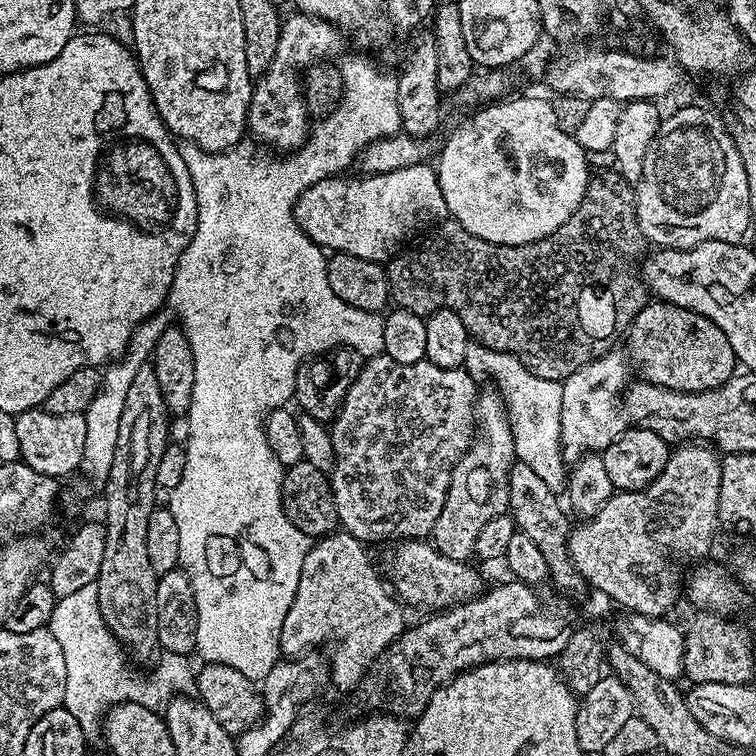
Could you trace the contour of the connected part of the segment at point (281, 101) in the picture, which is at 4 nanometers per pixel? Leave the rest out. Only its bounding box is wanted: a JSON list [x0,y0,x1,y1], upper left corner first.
[247,15,338,154]

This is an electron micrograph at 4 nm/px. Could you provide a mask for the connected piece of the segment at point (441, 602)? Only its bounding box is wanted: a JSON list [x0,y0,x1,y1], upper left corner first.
[387,540,485,610]

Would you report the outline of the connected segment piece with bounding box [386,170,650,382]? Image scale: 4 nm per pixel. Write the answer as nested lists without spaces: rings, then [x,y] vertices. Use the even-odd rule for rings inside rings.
[[[611,171],[593,175],[582,202],[578,202],[578,210],[554,234],[546,234],[541,240],[518,246],[495,244],[470,234],[470,230],[455,220],[445,219],[427,233],[429,236],[417,248],[405,247],[387,261],[391,303],[425,318],[440,308],[454,310],[475,343],[509,352],[530,374],[538,374],[538,378],[562,382],[590,361],[613,351],[619,340],[621,343],[621,334],[627,333],[633,318],[650,300],[643,279],[637,273],[635,276],[631,268],[636,259],[639,261],[645,255],[646,249],[646,239],[636,217],[634,188],[619,171]]]

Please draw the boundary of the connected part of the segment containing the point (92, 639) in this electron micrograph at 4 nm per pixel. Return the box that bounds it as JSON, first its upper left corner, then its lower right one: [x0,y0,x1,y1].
[50,584,194,738]

